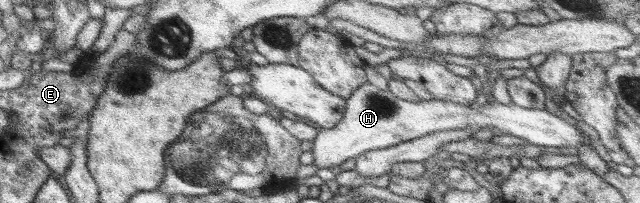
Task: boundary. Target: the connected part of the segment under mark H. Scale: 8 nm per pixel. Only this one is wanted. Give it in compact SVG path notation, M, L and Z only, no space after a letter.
M370 83L354 90L354 92L345 99L346 108L340 122L335 124L335 128L323 130L318 128L317 137L313 140L313 157L315 157L314 165L317 168L335 168L343 164L345 161L356 158L369 150L381 150L389 146L395 146L404 141L416 140L417 138L426 136L435 132L443 132L443 130L459 130L473 129L481 130L483 128L495 128L499 130L499 134L513 136L525 140L525 143L546 148L575 148L579 150L581 146L591 146L590 139L575 125L569 124L565 120L559 118L559 113L552 108L546 110L538 110L537 108L521 108L515 104L497 104L492 102L484 106L461 106L453 104L453 102L444 102L441 100L420 100L419 102L409 102L396 98L389 90L381 90Z

